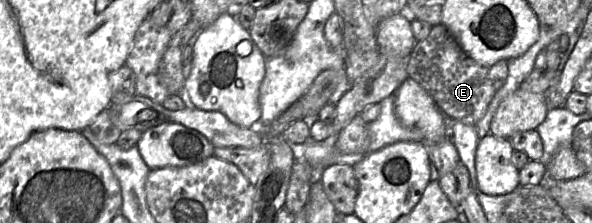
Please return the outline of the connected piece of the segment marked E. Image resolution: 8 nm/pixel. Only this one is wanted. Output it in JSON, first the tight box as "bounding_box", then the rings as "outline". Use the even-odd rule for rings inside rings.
{"bounding_box":[407,24,508,126],"outline":[[[442,24],[432,26],[429,35],[416,41],[409,56],[407,73],[434,99],[443,114],[462,123],[476,126],[483,118],[496,92],[508,76],[507,61],[482,66],[470,58],[457,39]]]}

